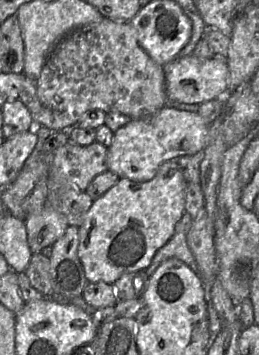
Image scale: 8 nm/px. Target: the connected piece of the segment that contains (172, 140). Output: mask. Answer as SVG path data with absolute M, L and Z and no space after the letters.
M167 104L150 117L133 119L115 131L112 144L107 149L108 171L135 182L149 181L156 175L162 163L202 151L207 143L208 132L209 123L197 112L179 110Z

